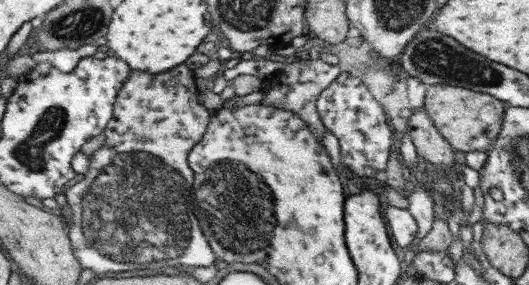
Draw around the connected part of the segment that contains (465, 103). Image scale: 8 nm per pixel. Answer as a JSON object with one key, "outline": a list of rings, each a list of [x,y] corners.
{"outline":[[[433,85],[425,92],[425,111],[429,113],[437,131],[445,137],[456,152],[484,151],[488,152],[495,144],[495,137],[501,129],[503,121],[503,103],[495,97],[473,93],[461,87]]]}

